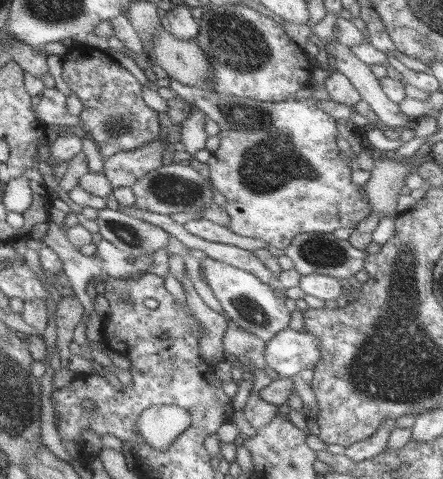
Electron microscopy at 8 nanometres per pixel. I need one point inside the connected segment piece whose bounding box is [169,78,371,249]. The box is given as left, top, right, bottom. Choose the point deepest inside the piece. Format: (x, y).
(278, 165)

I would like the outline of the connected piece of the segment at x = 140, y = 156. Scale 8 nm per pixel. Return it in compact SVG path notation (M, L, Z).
M156 140L136 150L116 152L114 156L105 158L102 173L108 178L112 190L130 187L150 170L156 170L162 166L164 152L170 146L172 146L170 142Z

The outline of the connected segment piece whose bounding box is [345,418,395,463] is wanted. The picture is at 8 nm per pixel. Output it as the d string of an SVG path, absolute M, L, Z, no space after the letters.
M387 418L379 429L366 440L355 442L352 446L345 448L345 455L352 461L358 463L378 456L385 451L388 444L388 437L395 428L395 420Z

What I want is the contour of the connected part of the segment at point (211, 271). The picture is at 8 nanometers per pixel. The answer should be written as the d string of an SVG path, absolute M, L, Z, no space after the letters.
M207 258L200 262L200 273L205 277L204 282L212 289L216 300L220 302L224 315L244 330L268 341L289 328L292 305L285 291L278 292L256 276L213 259Z

